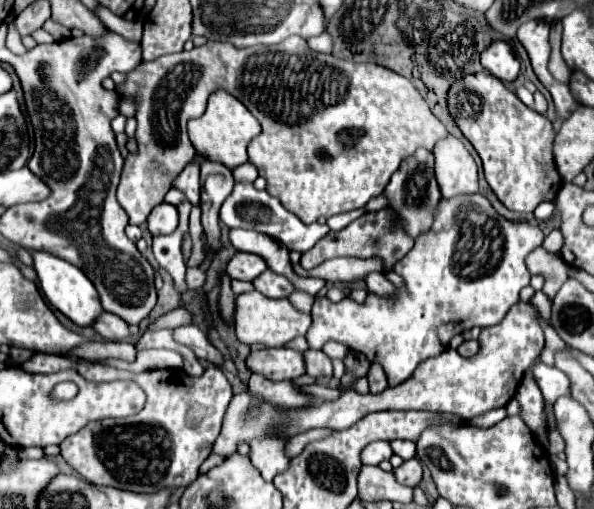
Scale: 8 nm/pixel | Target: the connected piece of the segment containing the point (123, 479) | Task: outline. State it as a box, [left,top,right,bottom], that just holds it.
[20,353,232,493]

